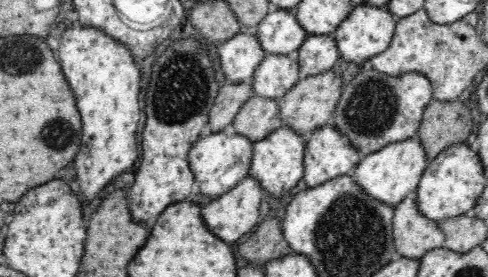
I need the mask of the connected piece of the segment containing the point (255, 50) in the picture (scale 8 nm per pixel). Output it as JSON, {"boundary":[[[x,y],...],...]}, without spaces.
{"boundary":[[[240,31],[228,41],[222,41],[215,49],[226,82],[229,83],[252,81],[258,64],[266,55],[256,35]]]}

